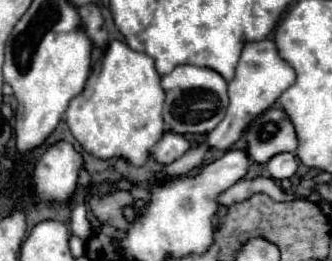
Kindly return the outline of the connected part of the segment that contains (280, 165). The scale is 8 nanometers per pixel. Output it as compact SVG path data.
M286 152L286 154L276 154L274 158L270 158L266 168L268 168L270 176L280 182L280 180L286 180L286 178L292 178L292 174L298 168L298 162L296 162L294 154Z

